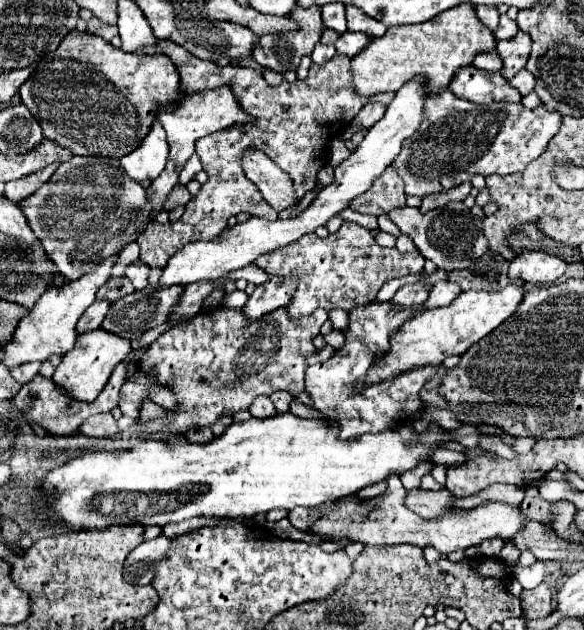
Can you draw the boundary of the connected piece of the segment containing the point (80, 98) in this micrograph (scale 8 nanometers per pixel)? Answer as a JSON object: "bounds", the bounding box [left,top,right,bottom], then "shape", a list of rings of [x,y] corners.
{"bounds":[19,32,179,160],"shape":[[[69,32],[59,44],[59,48],[39,62],[39,70],[35,70],[31,78],[27,78],[19,92],[21,102],[31,110],[47,140],[67,148],[73,154],[109,156],[119,160],[143,142],[161,106],[179,102],[179,86],[179,72],[167,56],[137,56],[107,44],[99,36],[87,32]]]}

